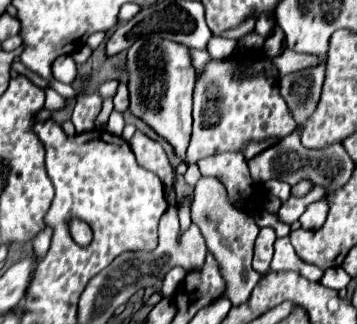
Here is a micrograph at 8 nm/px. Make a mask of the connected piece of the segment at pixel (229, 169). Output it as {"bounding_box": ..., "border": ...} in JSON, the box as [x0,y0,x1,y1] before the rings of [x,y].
{"bounding_box":[198,153,252,209],"border":[[[220,153],[220,155],[212,155],[206,159],[200,159],[198,163],[200,173],[202,175],[212,175],[216,179],[220,179],[230,195],[230,203],[236,205],[238,209],[242,207],[240,195],[246,197],[252,193],[252,177],[248,173],[248,161],[244,159],[242,153]]]}

